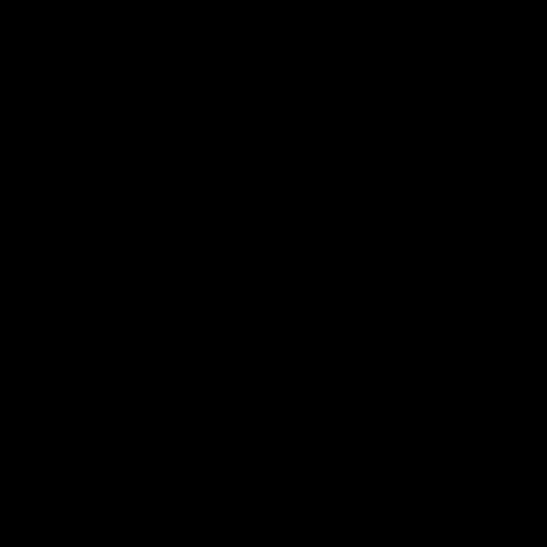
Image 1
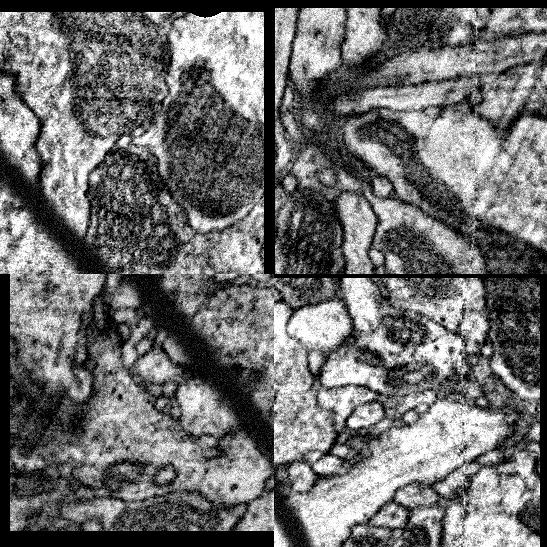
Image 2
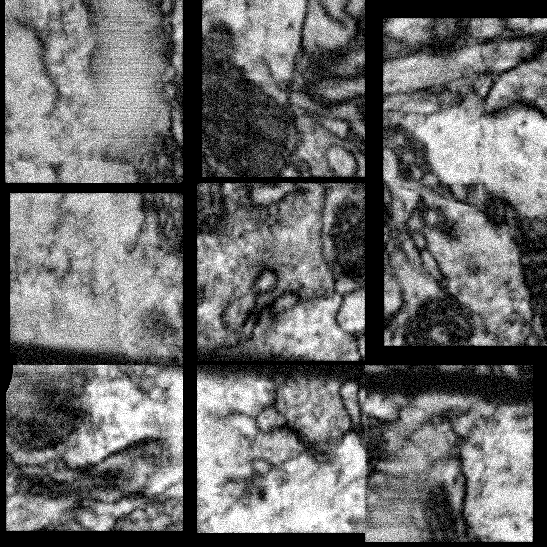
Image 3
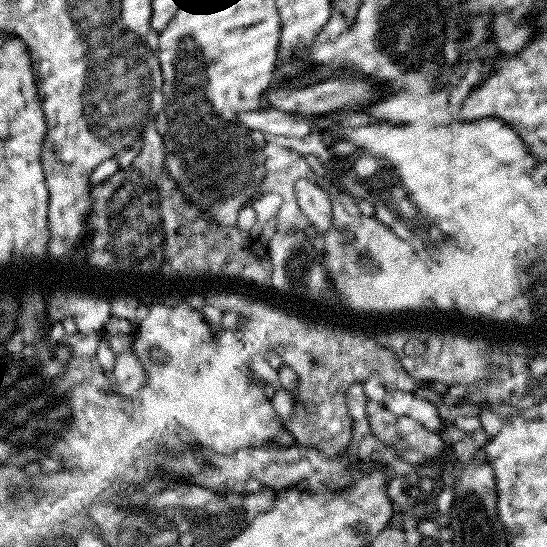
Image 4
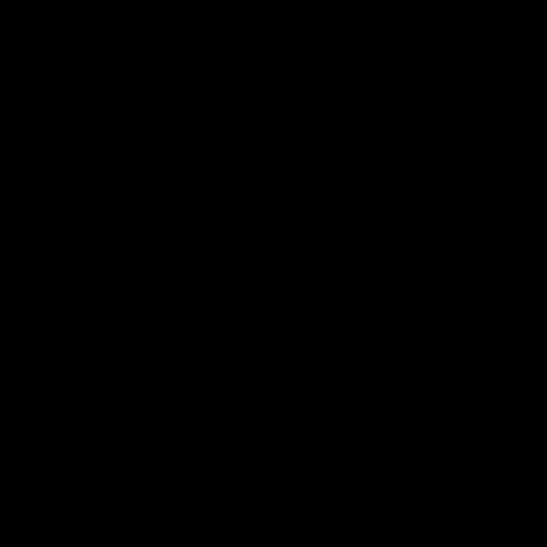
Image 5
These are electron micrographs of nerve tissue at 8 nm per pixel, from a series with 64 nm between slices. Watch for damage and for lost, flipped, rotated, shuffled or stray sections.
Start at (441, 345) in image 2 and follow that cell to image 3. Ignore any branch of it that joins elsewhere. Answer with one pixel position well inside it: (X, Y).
(435, 336)

